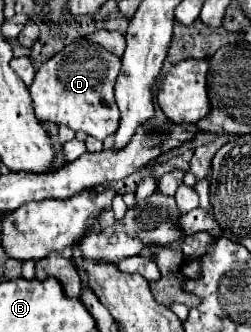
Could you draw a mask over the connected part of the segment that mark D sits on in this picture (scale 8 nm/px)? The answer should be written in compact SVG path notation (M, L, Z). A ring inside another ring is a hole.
M77 39L63 51L53 55L37 71L29 93L33 99L33 111L39 121L53 121L67 125L73 131L85 131L95 139L113 135L119 127L119 109L113 97L113 85L121 71L121 59L101 45L87 39Z

